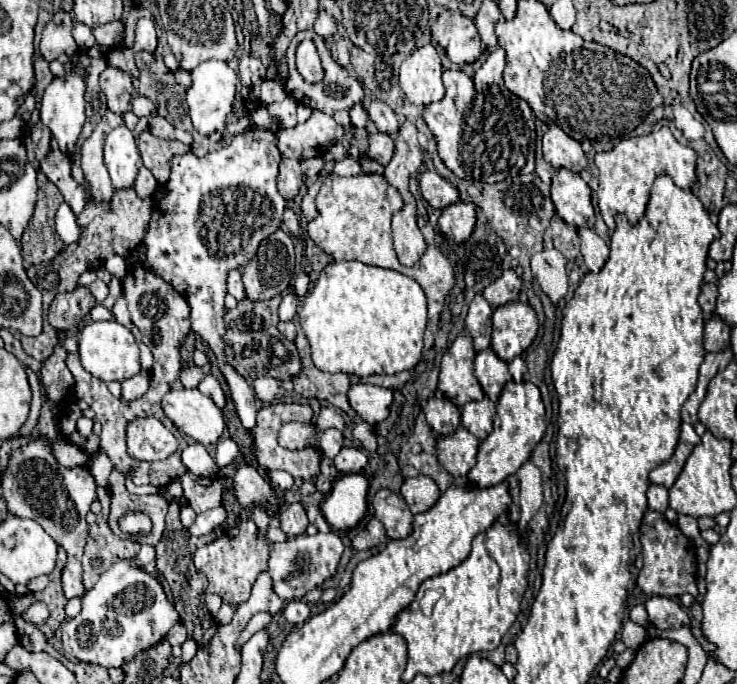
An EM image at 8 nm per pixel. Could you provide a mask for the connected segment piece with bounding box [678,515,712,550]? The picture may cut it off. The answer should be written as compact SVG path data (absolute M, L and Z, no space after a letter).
M680 515L680 517L678 517L678 527L680 527L680 531L682 531L688 539L692 539L696 547L704 547L707 550L711 549L712 546L700 537L700 531L698 531L698 525L696 525L696 519L694 519L694 517Z

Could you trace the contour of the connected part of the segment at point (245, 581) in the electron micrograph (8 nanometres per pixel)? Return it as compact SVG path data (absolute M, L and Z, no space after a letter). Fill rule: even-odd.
M240 521L236 527L228 529L222 537L214 539L206 547L200 547L194 553L194 565L208 577L208 593L218 593L226 603L238 605L250 597L250 587L254 585L256 577L268 569L270 557L270 543L286 541L286 535L278 527L268 527L266 537L258 537L258 529L254 521Z

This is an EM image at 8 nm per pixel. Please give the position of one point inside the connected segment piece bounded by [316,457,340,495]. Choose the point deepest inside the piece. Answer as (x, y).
(328, 474)

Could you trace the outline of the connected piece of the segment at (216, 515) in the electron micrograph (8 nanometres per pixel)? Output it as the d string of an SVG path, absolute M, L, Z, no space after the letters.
M216 507L210 511L204 511L196 517L194 525L190 527L190 533L194 535L206 535L212 533L216 527L220 527L226 521L226 509L224 507Z

